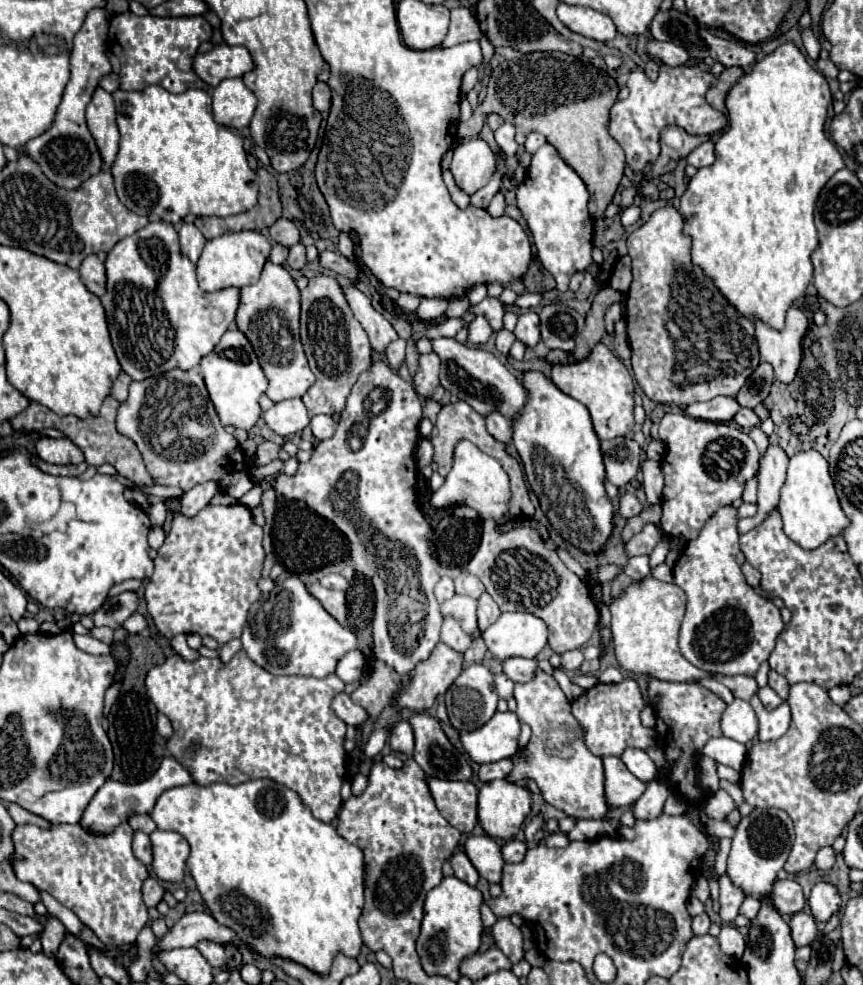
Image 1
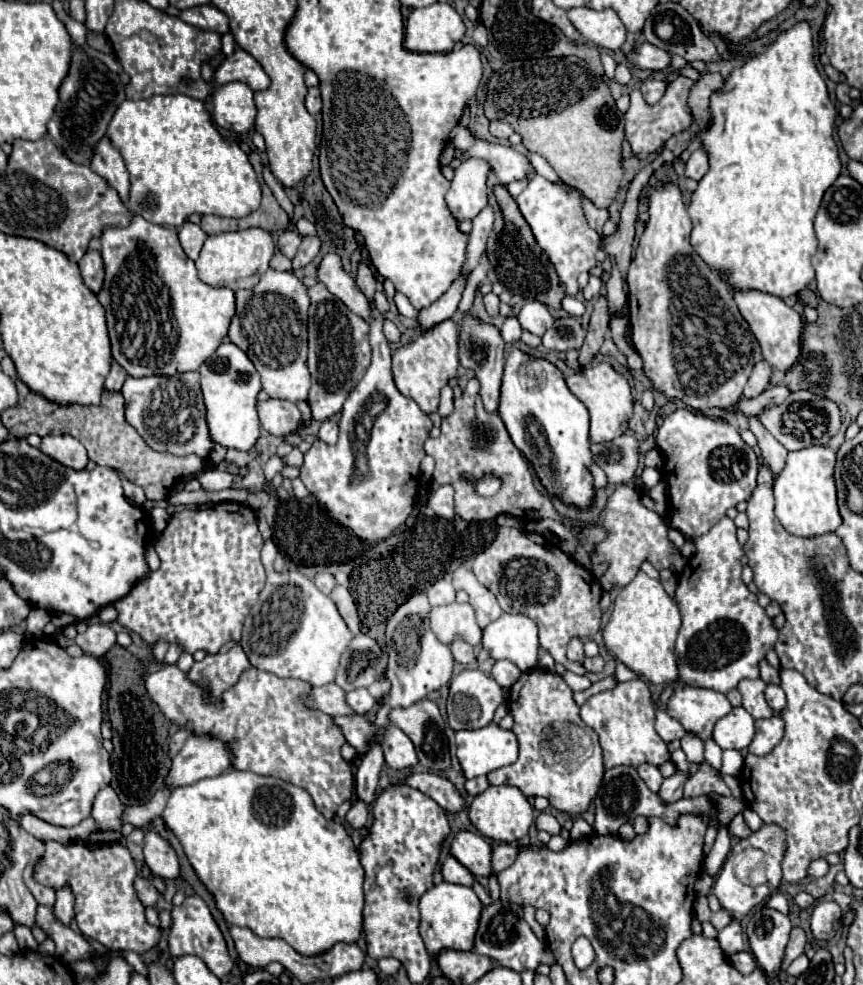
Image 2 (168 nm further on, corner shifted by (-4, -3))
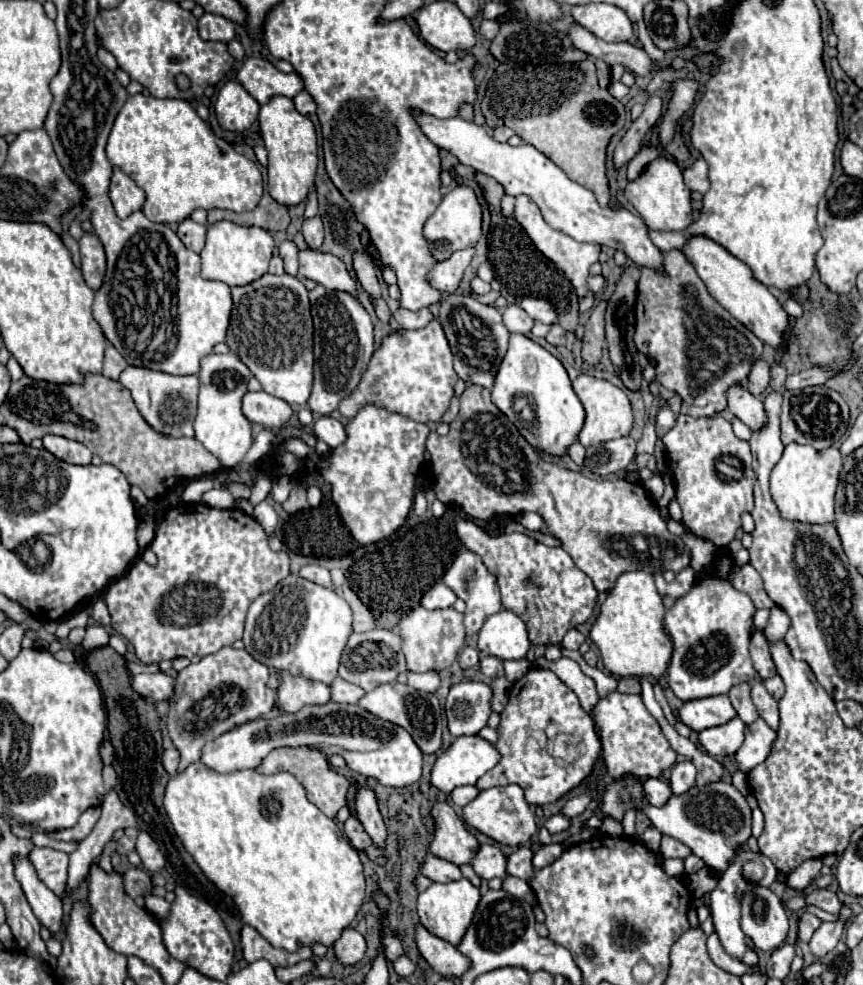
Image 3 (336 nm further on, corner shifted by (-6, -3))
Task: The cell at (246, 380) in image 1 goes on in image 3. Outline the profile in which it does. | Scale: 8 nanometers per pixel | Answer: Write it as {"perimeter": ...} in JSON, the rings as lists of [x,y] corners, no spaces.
{"perimeter":[[[233,353],[207,355],[201,359],[199,409],[193,421],[193,429],[195,429],[195,439],[219,461],[223,469],[237,467],[253,443],[251,423],[241,413],[241,399],[247,393],[249,377],[251,371]]]}

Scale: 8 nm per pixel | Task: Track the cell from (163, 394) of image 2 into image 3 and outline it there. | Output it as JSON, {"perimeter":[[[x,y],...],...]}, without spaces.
{"perimeter":[[[129,365],[121,373],[119,383],[131,391],[137,409],[155,431],[161,431],[163,435],[173,435],[173,437],[193,437],[193,419],[197,415],[197,393],[199,393],[197,375],[177,377],[163,371]]]}

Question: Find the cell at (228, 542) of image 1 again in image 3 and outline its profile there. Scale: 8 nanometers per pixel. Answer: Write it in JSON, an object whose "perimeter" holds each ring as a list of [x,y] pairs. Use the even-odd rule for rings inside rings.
{"perimeter":[[[205,503],[179,505],[159,519],[151,549],[157,553],[157,565],[151,567],[145,561],[135,561],[131,569],[103,593],[103,601],[111,613],[111,627],[135,647],[137,659],[145,665],[175,657],[191,659],[197,653],[205,657],[233,645],[243,635],[251,601],[289,575],[287,553],[271,551],[263,527],[239,509],[215,509]],[[173,615],[187,615],[187,623],[177,625]]]}

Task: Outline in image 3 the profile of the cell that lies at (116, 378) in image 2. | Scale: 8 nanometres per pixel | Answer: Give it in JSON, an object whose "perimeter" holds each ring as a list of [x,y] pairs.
{"perimeter":[[[109,343],[107,351],[105,351],[105,361],[103,361],[103,375],[109,379],[119,379],[119,373],[127,367],[127,361],[123,359],[123,355]]]}

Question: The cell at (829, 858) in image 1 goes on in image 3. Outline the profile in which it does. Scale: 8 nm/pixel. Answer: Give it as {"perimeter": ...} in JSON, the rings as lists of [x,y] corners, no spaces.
{"perimeter":[[[809,859],[809,861],[801,863],[795,871],[789,873],[785,885],[787,885],[789,889],[803,891],[803,889],[807,889],[807,885],[819,875],[819,869],[821,869],[821,867],[823,867],[821,859]]]}

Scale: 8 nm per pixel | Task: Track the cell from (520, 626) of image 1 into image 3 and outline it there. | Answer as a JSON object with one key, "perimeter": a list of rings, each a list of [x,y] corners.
{"perimeter":[[[507,609],[485,619],[477,643],[481,655],[493,655],[501,661],[523,659],[531,645],[525,623],[521,623],[521,619]]]}

